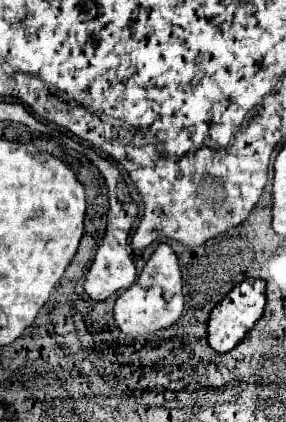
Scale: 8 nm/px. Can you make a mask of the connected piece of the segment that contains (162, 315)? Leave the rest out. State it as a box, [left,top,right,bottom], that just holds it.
[114,242,184,336]

